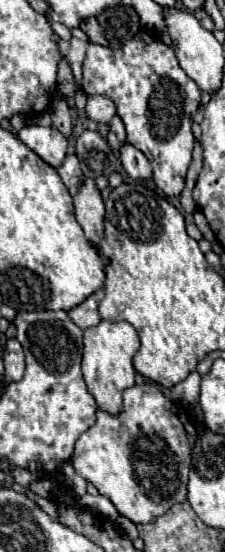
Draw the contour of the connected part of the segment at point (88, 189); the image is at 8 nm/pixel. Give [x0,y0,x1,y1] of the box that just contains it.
[74,179,104,247]

